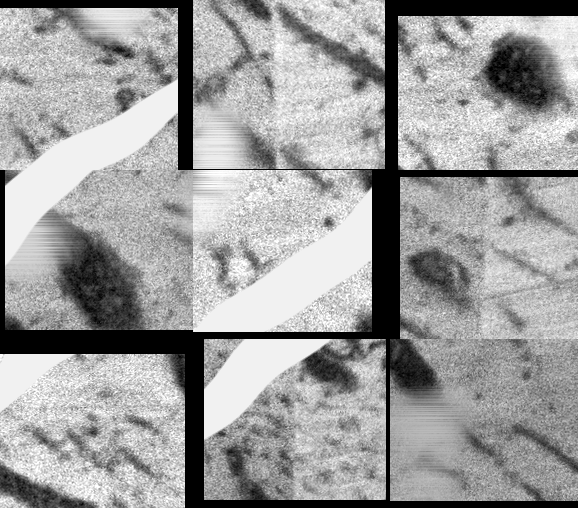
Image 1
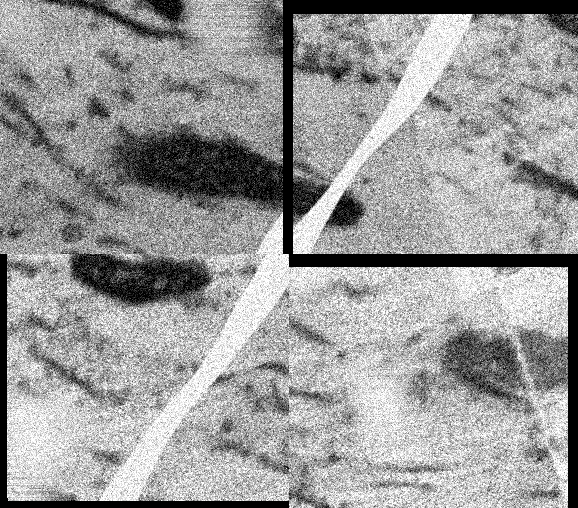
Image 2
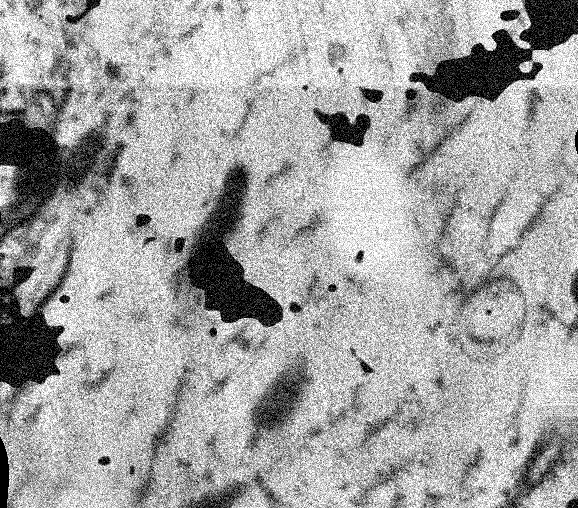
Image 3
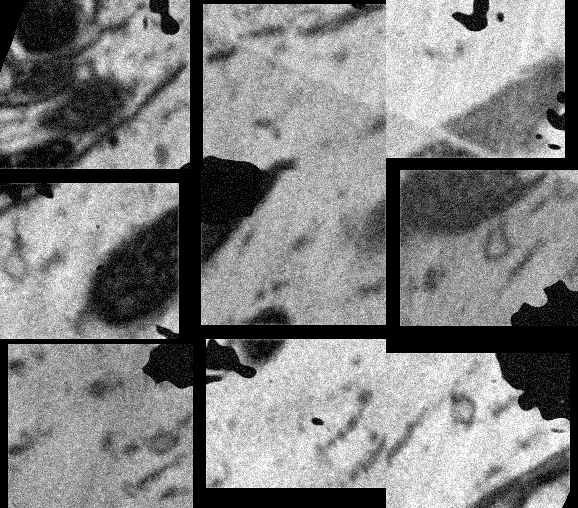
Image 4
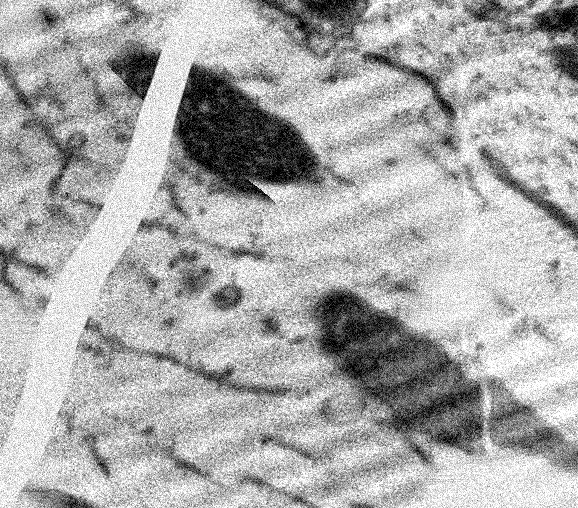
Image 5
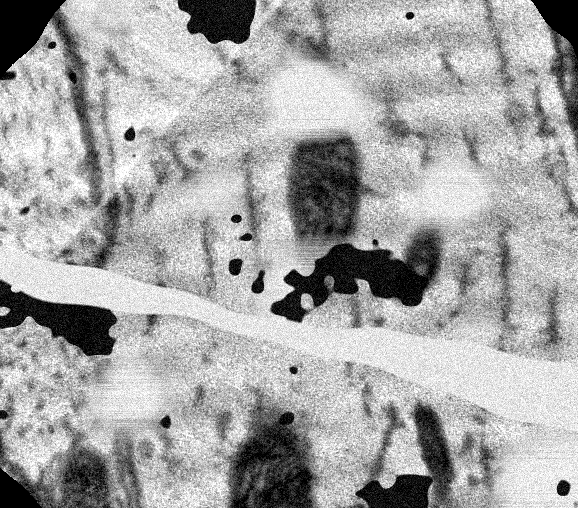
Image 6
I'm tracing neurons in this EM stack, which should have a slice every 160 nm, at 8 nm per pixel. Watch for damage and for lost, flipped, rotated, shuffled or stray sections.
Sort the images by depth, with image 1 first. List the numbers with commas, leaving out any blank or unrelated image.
1, 6, 5, 4, 2, 3

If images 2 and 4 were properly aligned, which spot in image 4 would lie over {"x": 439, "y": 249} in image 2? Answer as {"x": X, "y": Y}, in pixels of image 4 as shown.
{"x": 373, "y": 124}

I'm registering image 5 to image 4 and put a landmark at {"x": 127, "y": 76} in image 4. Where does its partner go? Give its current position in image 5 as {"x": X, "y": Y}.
{"x": 382, "y": 28}

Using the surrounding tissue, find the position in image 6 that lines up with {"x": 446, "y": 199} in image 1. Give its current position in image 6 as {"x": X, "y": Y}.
{"x": 257, "y": 89}

